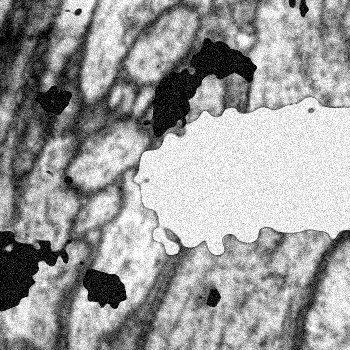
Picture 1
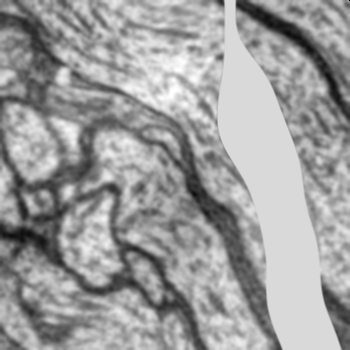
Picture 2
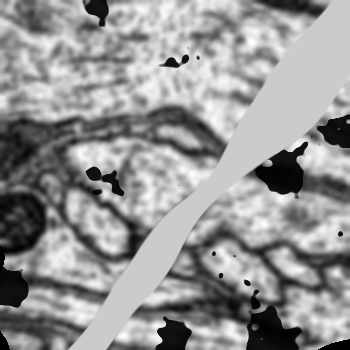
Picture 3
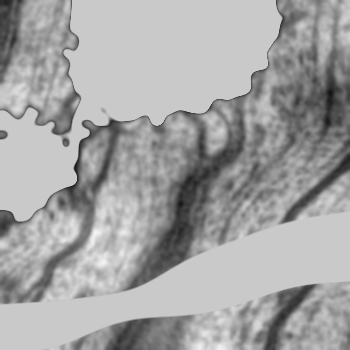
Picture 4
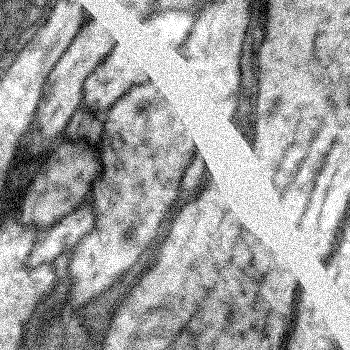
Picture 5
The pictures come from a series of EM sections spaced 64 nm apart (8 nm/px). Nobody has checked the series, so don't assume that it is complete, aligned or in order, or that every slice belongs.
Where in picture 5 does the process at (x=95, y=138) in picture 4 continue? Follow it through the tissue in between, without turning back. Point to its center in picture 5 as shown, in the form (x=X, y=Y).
(x=61, y=239)

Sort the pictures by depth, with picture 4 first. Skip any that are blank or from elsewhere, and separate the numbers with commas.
4, 2, 1, 3, 5

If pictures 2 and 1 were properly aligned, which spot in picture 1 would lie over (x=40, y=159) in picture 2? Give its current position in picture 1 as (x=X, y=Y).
(x=159, y=57)

